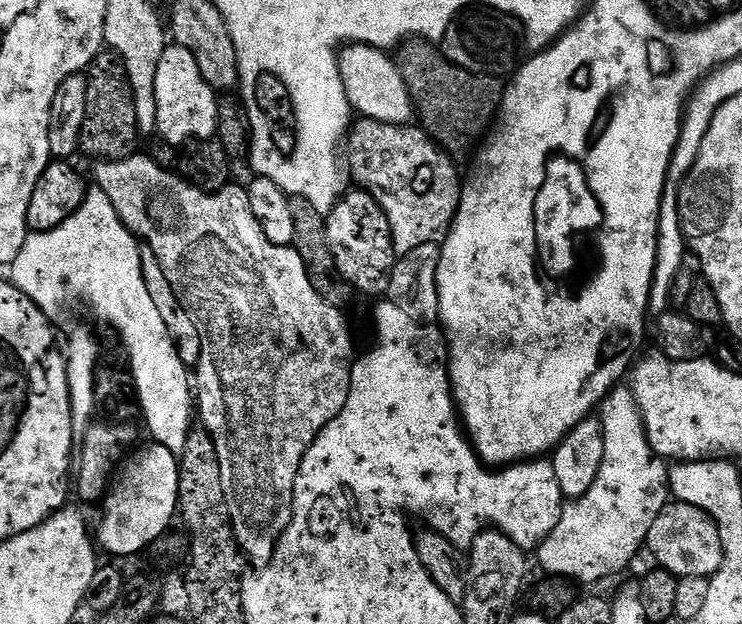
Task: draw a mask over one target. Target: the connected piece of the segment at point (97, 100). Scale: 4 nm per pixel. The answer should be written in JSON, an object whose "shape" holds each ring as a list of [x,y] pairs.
{"shape":[[[101,50],[86,72],[86,122],[80,135],[83,155],[101,160],[127,160],[135,157],[136,143],[142,139],[138,126],[138,114],[134,106],[134,94],[128,81],[122,58],[111,50]]]}

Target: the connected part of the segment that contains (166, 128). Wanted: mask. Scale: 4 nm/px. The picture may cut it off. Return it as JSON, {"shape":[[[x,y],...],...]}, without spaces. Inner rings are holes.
{"shape":[[[169,43],[158,58],[158,75],[154,77],[154,98],[158,102],[156,132],[168,144],[187,146],[198,140],[211,140],[218,126],[218,93],[202,78],[198,62],[181,44]]]}

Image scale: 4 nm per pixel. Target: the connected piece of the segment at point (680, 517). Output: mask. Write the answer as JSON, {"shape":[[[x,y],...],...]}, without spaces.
{"shape":[[[680,501],[669,503],[660,512],[645,540],[657,564],[663,571],[677,579],[686,577],[711,577],[721,566],[724,543],[716,524],[697,507]]]}

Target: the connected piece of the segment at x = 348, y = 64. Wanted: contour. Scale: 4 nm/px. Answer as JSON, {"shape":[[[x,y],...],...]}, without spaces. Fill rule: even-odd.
{"shape":[[[349,44],[340,49],[340,73],[346,86],[349,105],[360,111],[365,120],[377,120],[383,124],[411,125],[414,109],[410,90],[400,73],[399,63],[392,60],[387,51],[371,48],[368,44]]]}

